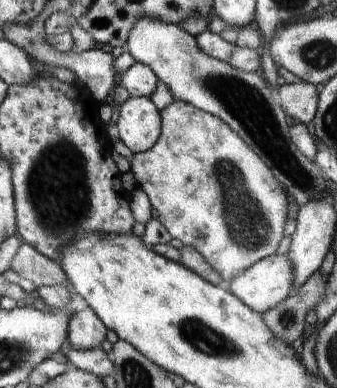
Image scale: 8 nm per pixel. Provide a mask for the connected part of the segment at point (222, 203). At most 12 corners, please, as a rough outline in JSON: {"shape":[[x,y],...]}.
{"shape":[[177,99],[130,163],[171,238],[229,284],[277,250],[287,196]]}

